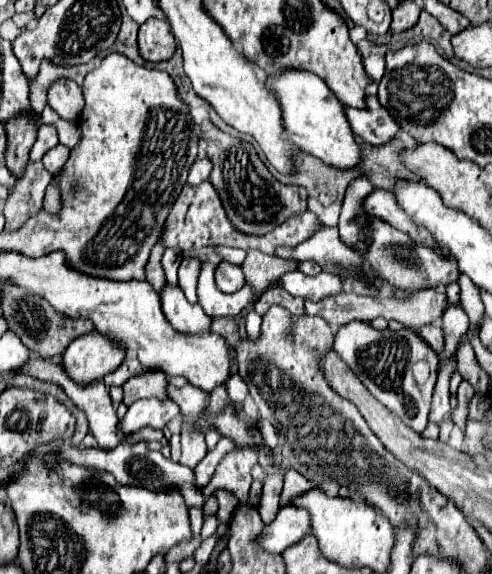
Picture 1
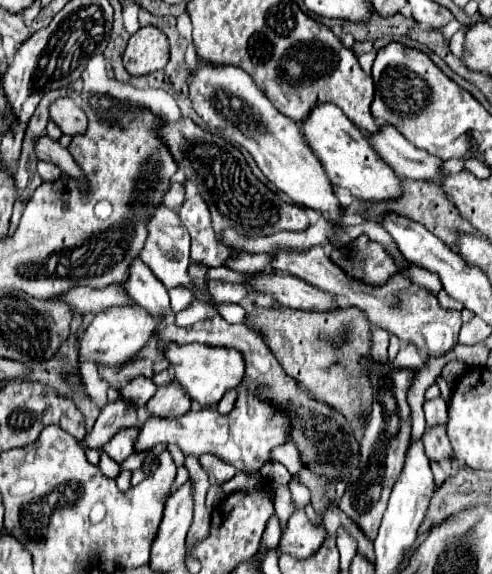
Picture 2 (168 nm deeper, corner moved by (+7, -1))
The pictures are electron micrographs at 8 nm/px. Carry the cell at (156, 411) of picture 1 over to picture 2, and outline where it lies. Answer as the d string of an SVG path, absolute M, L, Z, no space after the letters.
M169 384L161 386L155 396L145 404L145 410L149 416L159 416L159 418L175 418L191 408L191 398L185 394L181 386Z

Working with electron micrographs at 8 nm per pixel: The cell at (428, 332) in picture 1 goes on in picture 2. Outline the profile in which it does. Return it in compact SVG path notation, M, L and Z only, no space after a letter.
M403 344L399 354L393 360L391 368L421 368L427 364L427 358L419 354L417 346L413 344Z

